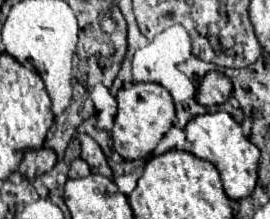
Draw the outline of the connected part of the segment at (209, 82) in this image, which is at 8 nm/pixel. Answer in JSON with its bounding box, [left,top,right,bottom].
[198,70,232,106]

